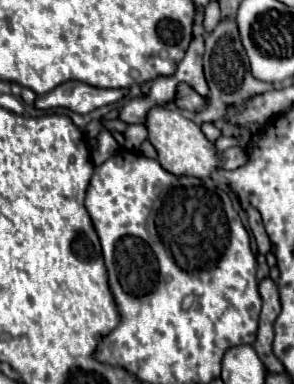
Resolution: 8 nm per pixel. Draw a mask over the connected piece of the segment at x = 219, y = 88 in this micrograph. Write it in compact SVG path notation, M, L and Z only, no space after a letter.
M220 21L220 25L206 35L206 53L204 53L204 73L210 89L210 105L194 115L194 123L214 123L226 115L226 109L230 105L240 105L246 101L246 97L252 97L254 93L264 93L266 89L278 89L274 83L262 83L252 77L250 63L246 61L246 53L242 49L242 43L238 41L238 27L234 21Z

